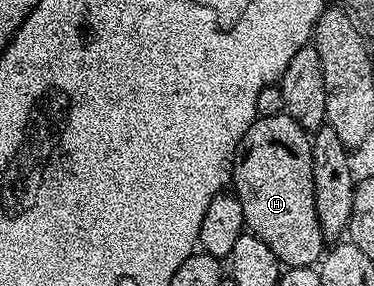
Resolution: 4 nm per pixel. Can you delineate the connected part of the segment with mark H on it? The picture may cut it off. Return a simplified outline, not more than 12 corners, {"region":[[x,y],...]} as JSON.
{"region":[[286,113],[242,137],[244,226],[285,268],[319,264],[309,132]]}

